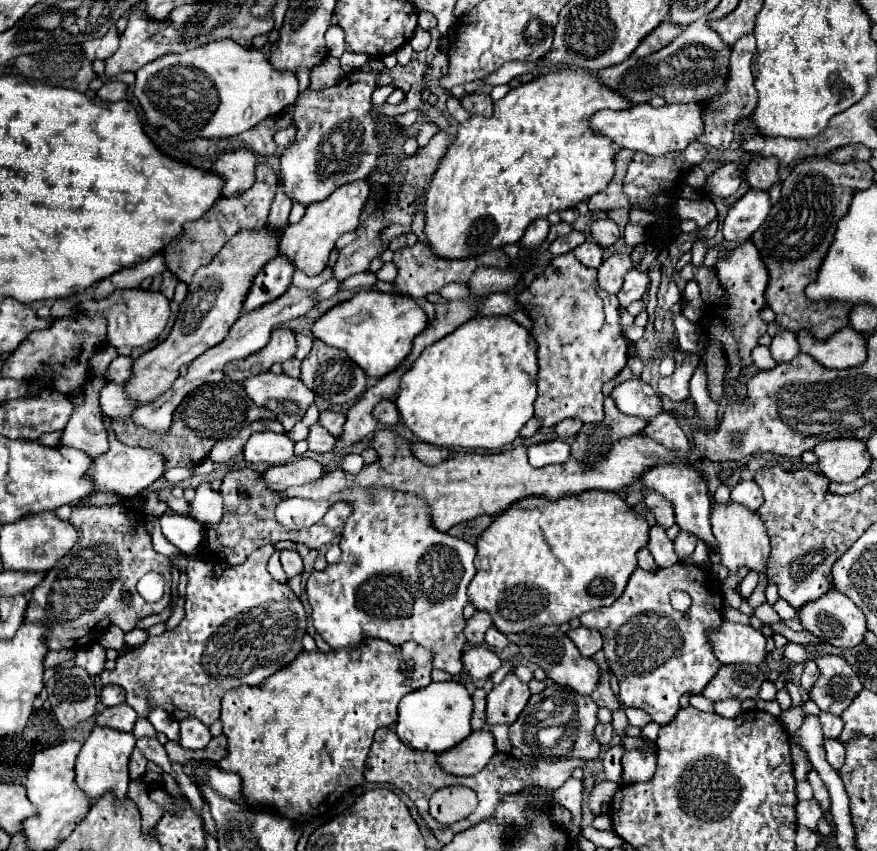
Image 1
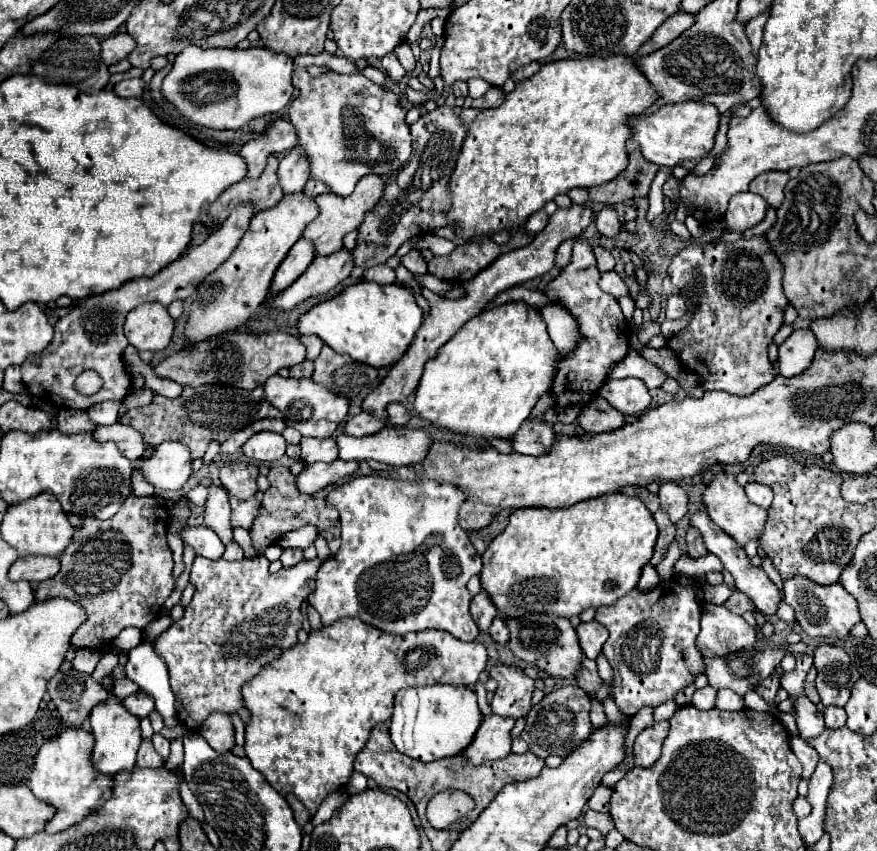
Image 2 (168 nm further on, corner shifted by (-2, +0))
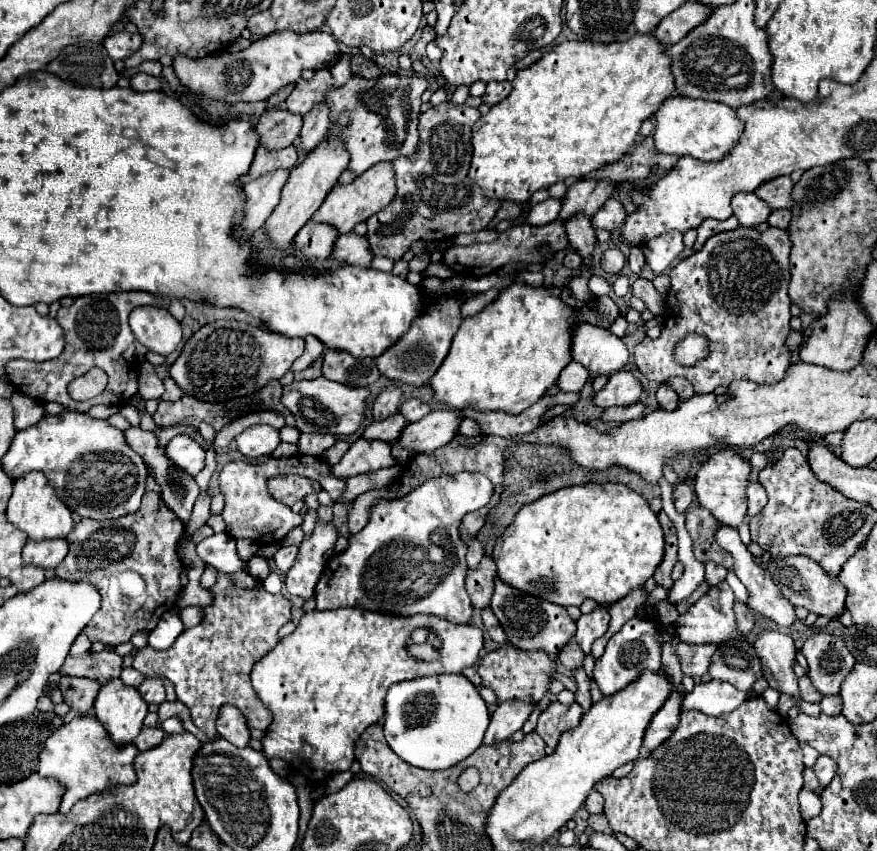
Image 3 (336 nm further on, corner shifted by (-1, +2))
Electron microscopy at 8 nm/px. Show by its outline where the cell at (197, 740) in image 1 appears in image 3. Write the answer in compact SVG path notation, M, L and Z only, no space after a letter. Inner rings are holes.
M227 704L223 706L219 720L217 720L217 732L221 734L221 738L229 740L231 744L239 746L239 748L247 748L249 746L249 738L251 738L251 730L245 722L245 716L239 708Z

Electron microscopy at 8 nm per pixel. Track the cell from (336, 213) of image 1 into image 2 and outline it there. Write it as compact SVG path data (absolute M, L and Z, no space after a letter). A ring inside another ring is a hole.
M364 176L358 184L356 184L356 190L352 192L352 196L336 196L336 194L320 194L316 196L316 204L320 208L320 214L304 228L302 232L302 238L312 242L314 244L314 250L316 250L316 256L330 256L334 252L338 252L342 248L342 236L348 234L348 232L354 232L364 214L368 210L372 210L372 206L380 200L384 192L384 182L380 180L380 176Z

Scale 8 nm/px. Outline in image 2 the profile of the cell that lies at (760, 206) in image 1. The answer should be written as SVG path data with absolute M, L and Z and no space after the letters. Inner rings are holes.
M754 192L736 194L730 200L728 210L724 214L726 228L732 232L744 232L764 220L766 208L768 208L766 200L762 196L756 196Z

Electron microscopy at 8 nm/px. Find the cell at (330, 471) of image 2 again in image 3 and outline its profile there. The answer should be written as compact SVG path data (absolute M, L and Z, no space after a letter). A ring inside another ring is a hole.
M359 438L351 444L347 454L341 458L337 466L331 468L331 474L337 478L351 478L355 474L367 470L379 470L395 466L395 456L391 454L391 444L383 440L367 440Z

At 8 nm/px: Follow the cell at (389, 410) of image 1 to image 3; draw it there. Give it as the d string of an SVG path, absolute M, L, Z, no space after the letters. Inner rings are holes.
M410 399L401 406L401 414L405 414L405 418L409 422L415 422L415 420L421 420L424 416L427 416L431 412L431 406L421 402L421 400Z

